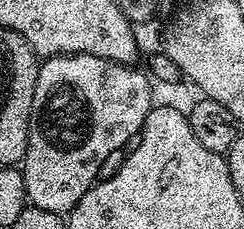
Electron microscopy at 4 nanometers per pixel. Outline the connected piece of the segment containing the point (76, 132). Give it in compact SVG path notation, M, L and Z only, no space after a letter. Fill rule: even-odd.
M54 55L45 58L39 69L28 130L28 148L22 160L24 184L31 206L68 213L97 182L104 162L115 151L123 152L139 136L154 106L153 84L145 72L144 76L142 72L135 71L135 66L93 55Z

